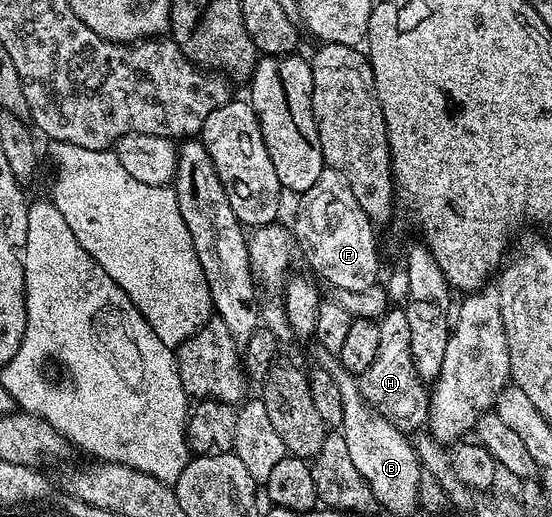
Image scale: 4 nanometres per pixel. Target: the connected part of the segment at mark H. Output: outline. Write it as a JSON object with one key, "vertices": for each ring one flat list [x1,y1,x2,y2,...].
{"vertices":[[388,308,382,317,378,318,380,345,377,356,369,371,358,374,361,395,393,427,404,431,419,431,427,425,427,413,431,410,431,399,428,386,417,375,413,367,413,355,409,347,409,319,406,308]]}

